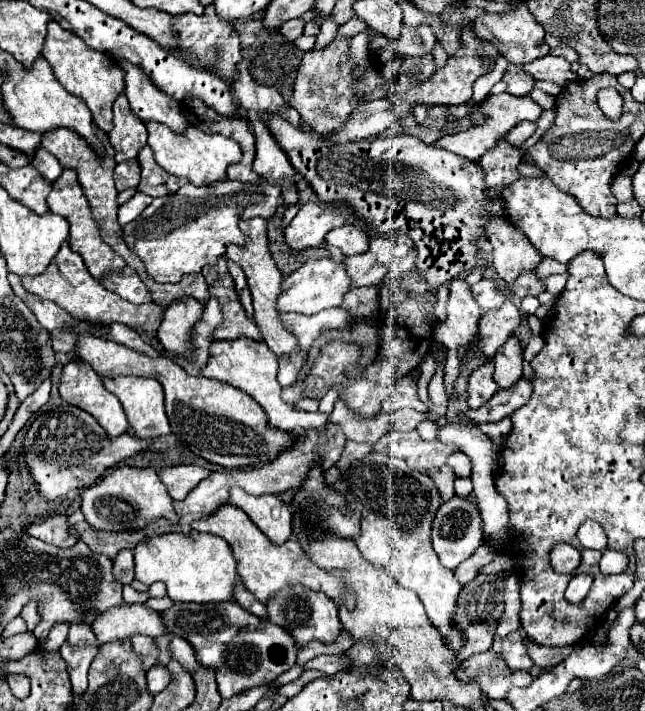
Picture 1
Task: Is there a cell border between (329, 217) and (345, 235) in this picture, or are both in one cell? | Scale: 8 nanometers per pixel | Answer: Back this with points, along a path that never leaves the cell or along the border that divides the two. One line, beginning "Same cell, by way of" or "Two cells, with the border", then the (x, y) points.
Two cells, with the border (324, 244), (325, 237), (330, 233), (330, 230), (333, 230), (334, 228), (339, 228), (344, 224), (352, 222)

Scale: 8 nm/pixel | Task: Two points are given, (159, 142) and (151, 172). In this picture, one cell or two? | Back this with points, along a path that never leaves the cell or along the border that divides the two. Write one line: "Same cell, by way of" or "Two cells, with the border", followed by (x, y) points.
Two cells, with the border (147, 145), (152, 148), (156, 162), (166, 172), (177, 177), (187, 178), (189, 183)

